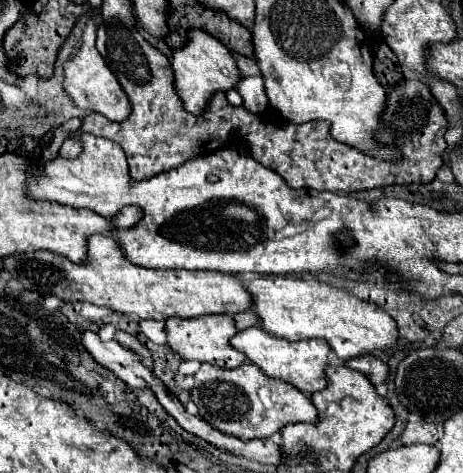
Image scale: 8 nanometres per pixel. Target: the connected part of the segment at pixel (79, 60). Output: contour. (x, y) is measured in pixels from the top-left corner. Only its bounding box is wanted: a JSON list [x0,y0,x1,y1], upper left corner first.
[64,21,132,121]

